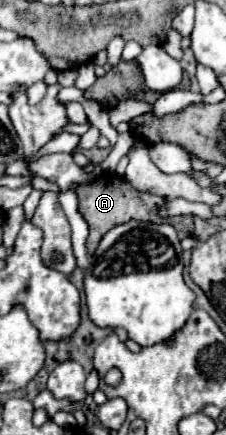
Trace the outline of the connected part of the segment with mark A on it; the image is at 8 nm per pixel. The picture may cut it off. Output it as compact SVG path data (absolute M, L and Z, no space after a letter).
M105 172L101 174L99 178L95 178L93 182L89 184L83 184L81 188L77 188L77 200L79 200L79 212L83 214L83 218L87 220L89 224L89 238L87 238L87 252L93 254L97 250L97 244L101 240L101 236L117 226L117 224L123 224L123 222L129 222L129 220L141 220L141 222L171 222L179 234L179 238L185 238L185 236L191 236L193 234L193 220L191 216L177 216L177 218L159 218L155 208L151 206L157 206L163 202L163 198L159 196L151 196L151 194L143 194L143 192L137 192L127 180L123 178L115 178L111 172Z

